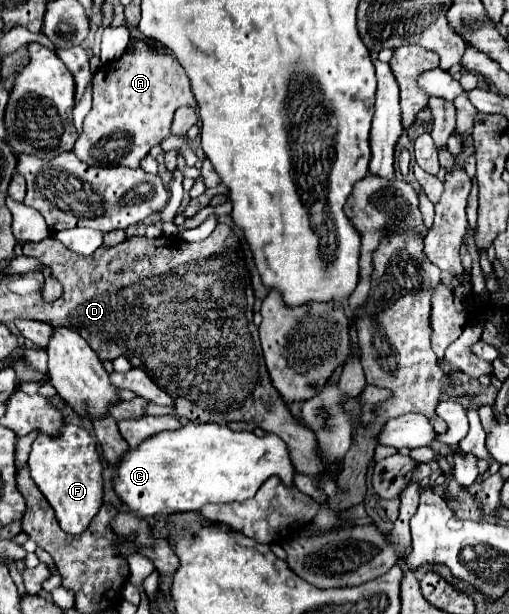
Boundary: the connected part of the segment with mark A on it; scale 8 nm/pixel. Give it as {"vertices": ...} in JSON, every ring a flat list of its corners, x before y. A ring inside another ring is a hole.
{"vertices":[[134,41,134,51,124,53,118,61,102,65,94,75,94,101,92,109,84,119,84,129,74,145,74,153,80,161,96,167,138,167,140,159,148,155,150,147,170,137,170,127,174,119,174,111,182,105,196,107,196,99,190,91,190,81,184,69,172,55,162,55,156,49,148,47,144,41]]}

